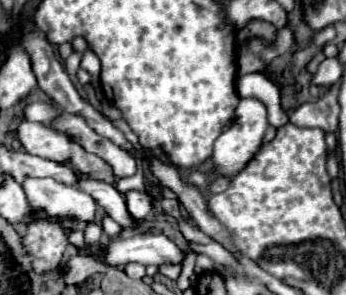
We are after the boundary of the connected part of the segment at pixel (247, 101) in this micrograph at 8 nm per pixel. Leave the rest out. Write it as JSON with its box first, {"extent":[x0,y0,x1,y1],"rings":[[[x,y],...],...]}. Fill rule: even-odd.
{"extent":[212,98,268,178],"rings":[[[242,98],[238,104],[238,110],[236,110],[234,126],[230,126],[226,132],[222,132],[214,142],[214,154],[212,154],[214,172],[218,176],[230,178],[230,176],[236,176],[240,170],[244,170],[246,164],[252,160],[252,156],[258,152],[266,128],[268,128],[268,120],[266,120],[264,104],[254,98]]]}

